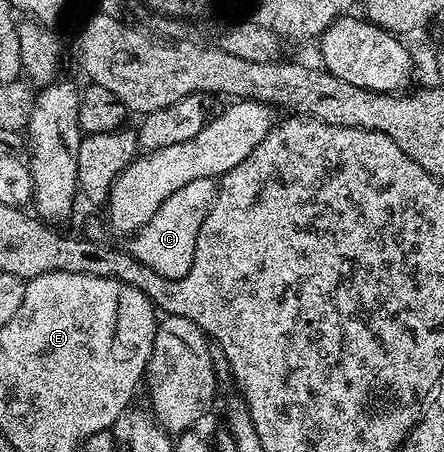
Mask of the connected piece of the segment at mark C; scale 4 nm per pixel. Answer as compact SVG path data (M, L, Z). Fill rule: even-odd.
M190 179L183 187L176 189L129 240L130 254L168 280L185 277L188 269L192 269L198 230L214 199L215 190L216 183L212 179Z

